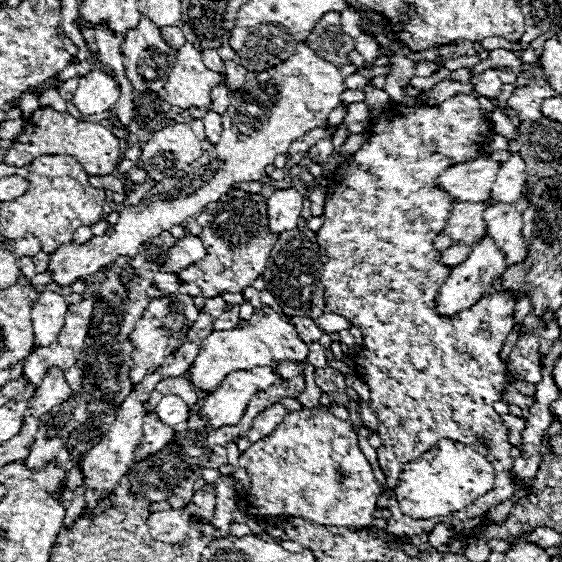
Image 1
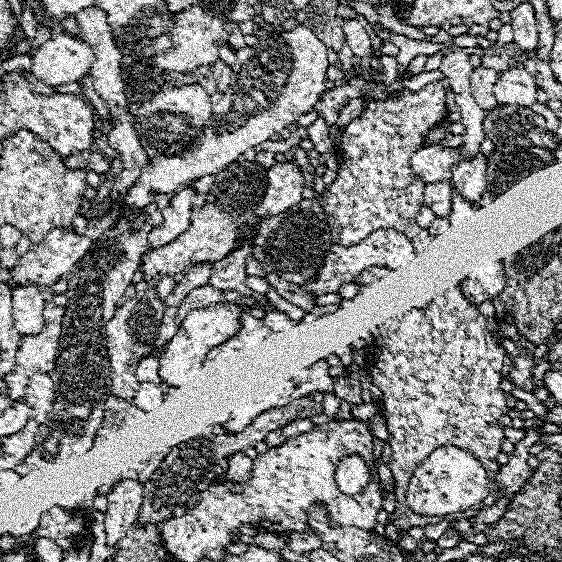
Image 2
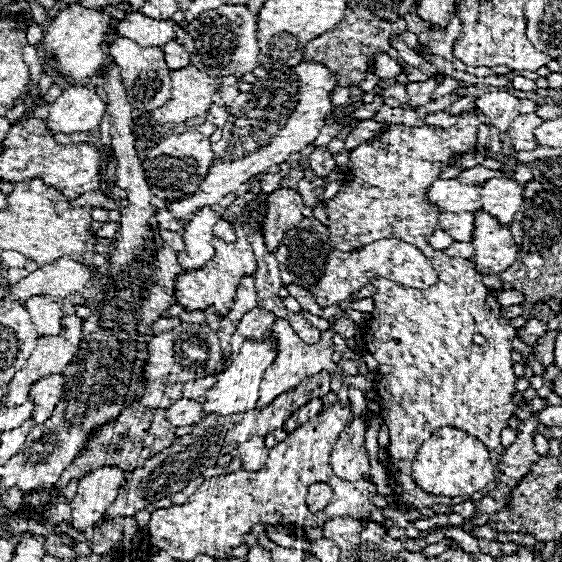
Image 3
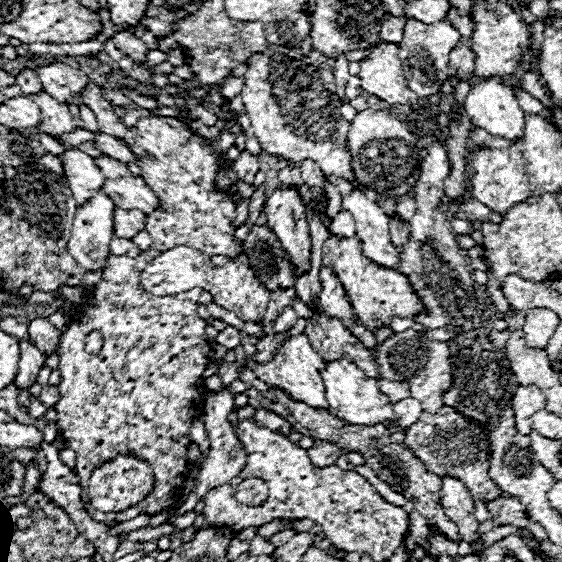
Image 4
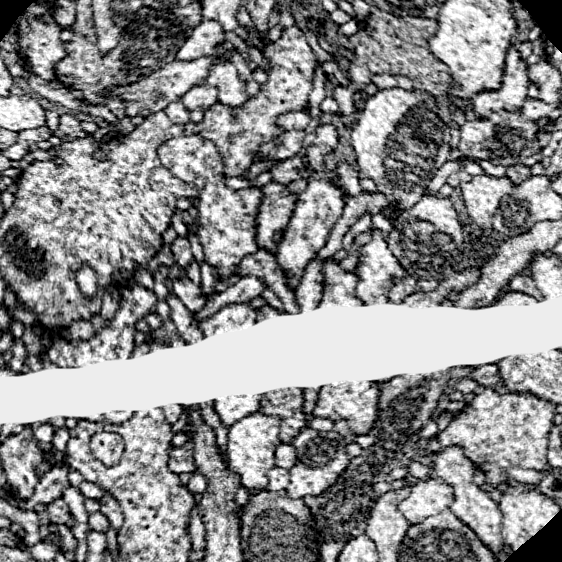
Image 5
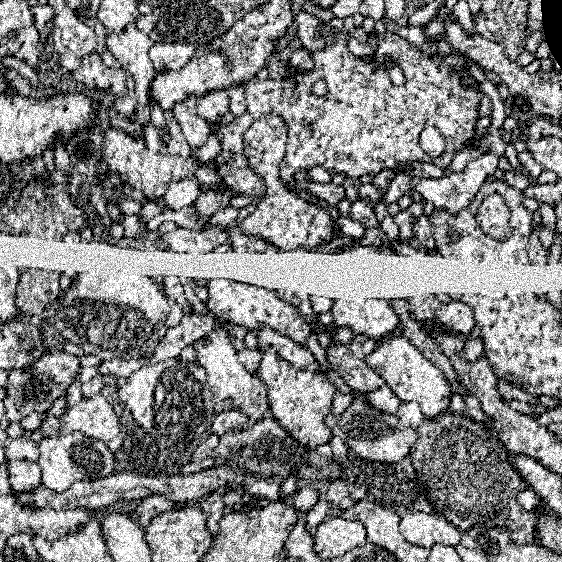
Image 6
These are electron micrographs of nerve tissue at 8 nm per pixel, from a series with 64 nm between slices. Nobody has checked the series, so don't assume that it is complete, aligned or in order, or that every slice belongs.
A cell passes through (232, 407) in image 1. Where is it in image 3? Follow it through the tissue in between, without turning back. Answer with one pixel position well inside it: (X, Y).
(292, 362)

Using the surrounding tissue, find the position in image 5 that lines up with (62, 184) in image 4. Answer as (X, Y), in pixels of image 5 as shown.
(175, 40)

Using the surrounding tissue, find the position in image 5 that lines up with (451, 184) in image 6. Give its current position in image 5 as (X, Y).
(105, 342)

